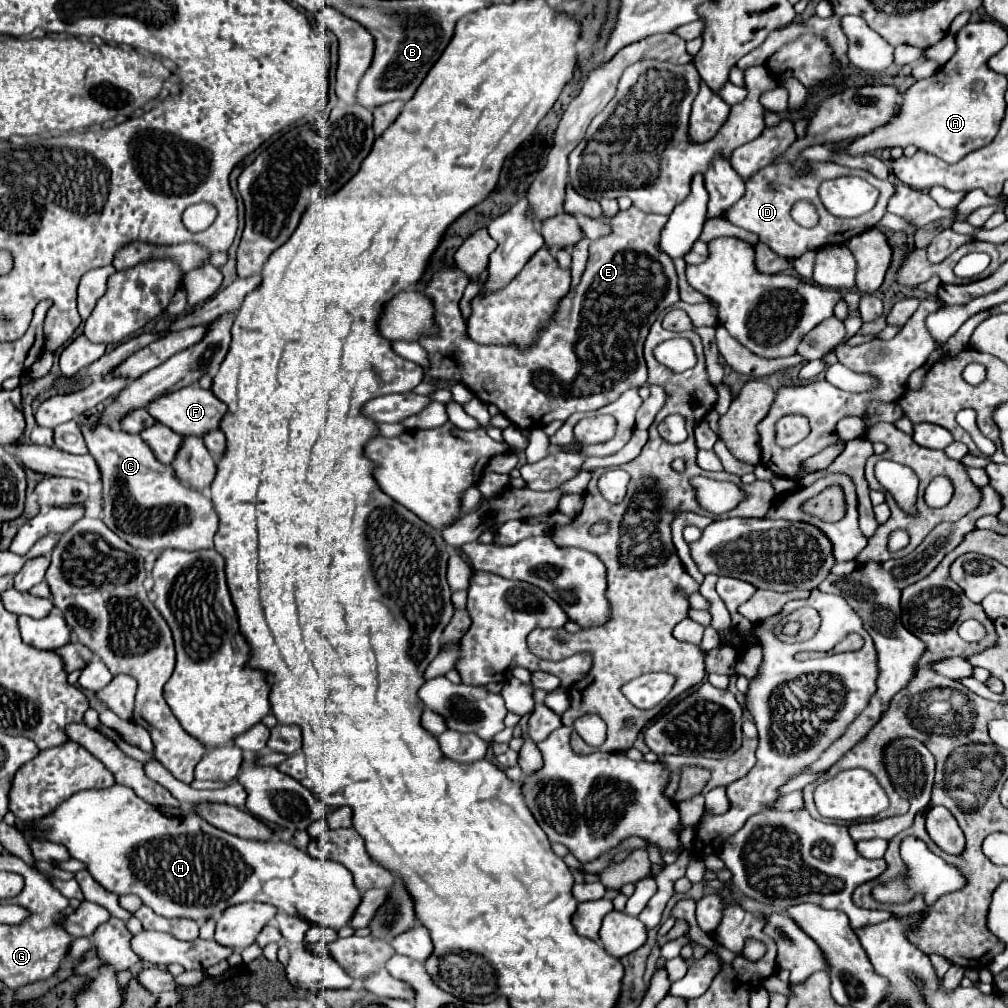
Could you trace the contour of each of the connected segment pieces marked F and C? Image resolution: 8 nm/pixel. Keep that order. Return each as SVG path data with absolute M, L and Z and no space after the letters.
M184 387L184 391L176 391L176 395L164 395L164 399L158 399L156 403L152 403L152 407L148 407L150 415L154 419L158 419L158 423L170 427L172 431L180 433L180 435L196 435L196 437L204 437L206 433L220 429L220 421L226 415L226 405L214 397L212 391L200 389L200 387Z
M82 427L82 433L84 433L84 439L86 439L86 445L88 445L88 453L96 459L96 463L98 463L98 469L100 469L100 479L102 479L102 513L104 513L104 525L110 529L110 531L114 531L116 535L120 535L126 543L130 543L132 547L136 547L136 549L146 549L146 551L164 551L164 549L184 549L184 551L198 551L198 549L212 549L214 547L214 535L216 535L216 531L218 531L218 517L216 517L216 513L212 511L212 501L210 499L206 499L200 491L192 491L192 489L188 489L188 487L184 487L176 477L174 477L174 473L170 471L170 467L168 465L164 465L164 463L160 463L156 457L154 457L154 453L152 453L152 449L142 441L142 437L140 435L128 435L128 433L124 433L122 429L112 429L112 427L96 427L96 431L92 431L90 427Z

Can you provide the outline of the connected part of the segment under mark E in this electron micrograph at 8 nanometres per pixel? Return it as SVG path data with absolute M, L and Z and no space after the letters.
M630 207L628 211L620 211L616 217L606 221L612 225L612 235L590 245L590 257L580 285L560 301L552 323L540 333L540 339L528 351L518 351L516 347L478 347L478 343L472 343L472 339L466 335L466 323L458 309L464 285L468 285L468 277L460 275L456 267L440 269L424 291L434 299L436 323L440 327L438 337L420 339L420 345L430 357L430 369L426 375L464 383L478 399L496 405L520 429L542 429L556 419L566 421L576 411L596 411L616 401L626 389L642 387L648 379L646 361L642 357L646 335L656 321L658 311L678 301L674 263L660 249L660 231L664 229L668 215L644 213L636 207Z

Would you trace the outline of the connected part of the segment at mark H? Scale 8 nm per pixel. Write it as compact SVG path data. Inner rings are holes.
M112 785L106 789L90 789L72 795L64 801L48 819L32 823L18 823L18 829L34 825L36 833L48 841L56 841L68 847L74 859L88 865L90 875L110 893L126 895L136 893L144 905L164 917L188 917L202 923L208 917L220 917L226 907L246 901L260 901L278 907L288 915L296 915L312 925L324 925L330 929L342 929L350 925L356 907L362 901L362 893L356 891L352 873L336 861L312 859L306 851L286 845L284 841L250 841L230 835L198 815L166 817L156 807L142 801L130 787Z

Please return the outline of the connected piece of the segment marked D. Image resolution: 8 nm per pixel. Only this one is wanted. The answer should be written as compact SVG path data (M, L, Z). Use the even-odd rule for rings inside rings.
M778 163L778 165L768 165L768 167L760 169L756 175L752 175L746 181L744 197L736 205L732 205L732 209L728 209L728 213L724 215L730 223L758 233L762 243L766 243L768 247L772 247L772 251L776 251L778 255L788 257L788 259L798 259L798 255L802 255L804 251L820 249L822 245L828 245L828 243L842 245L850 237L872 229L886 213L888 199L894 193L894 185L890 181L876 179L870 171L864 171L864 169L850 169L850 167L842 167L836 163L818 163L816 169L806 175L798 175L798 169L800 169L798 163ZM840 175L864 175L864 179L876 179L876 189L880 189L880 199L878 199L876 209L872 209L868 215L862 215L856 219L836 219L834 215L830 215L818 197L818 187L822 181L836 179ZM800 199L812 201L820 213L820 223L814 229L804 229L790 217L792 205Z

